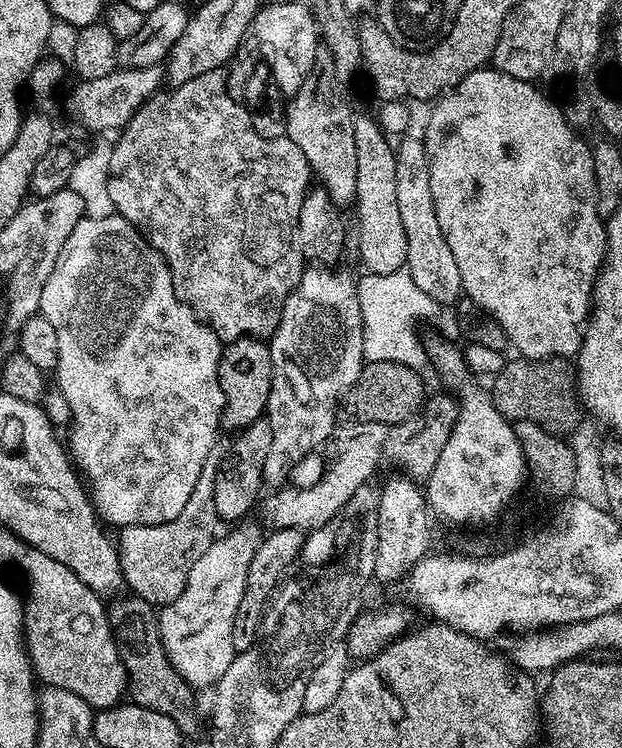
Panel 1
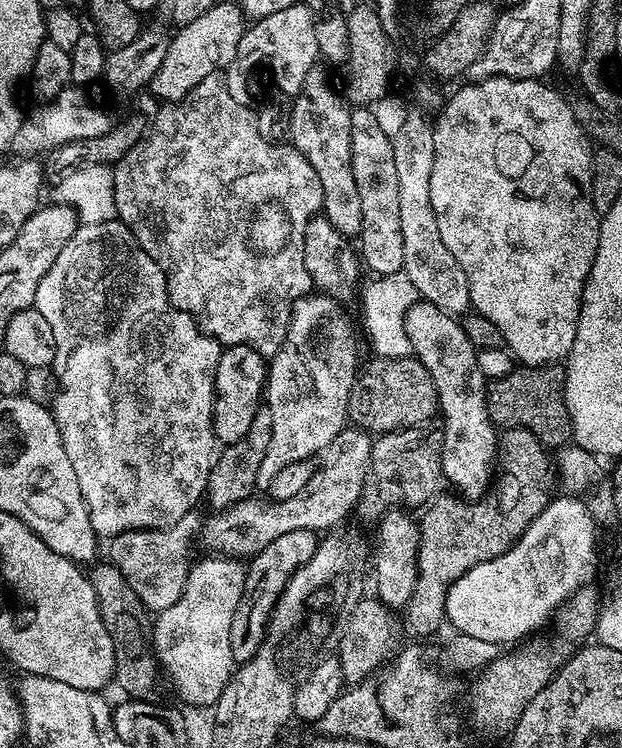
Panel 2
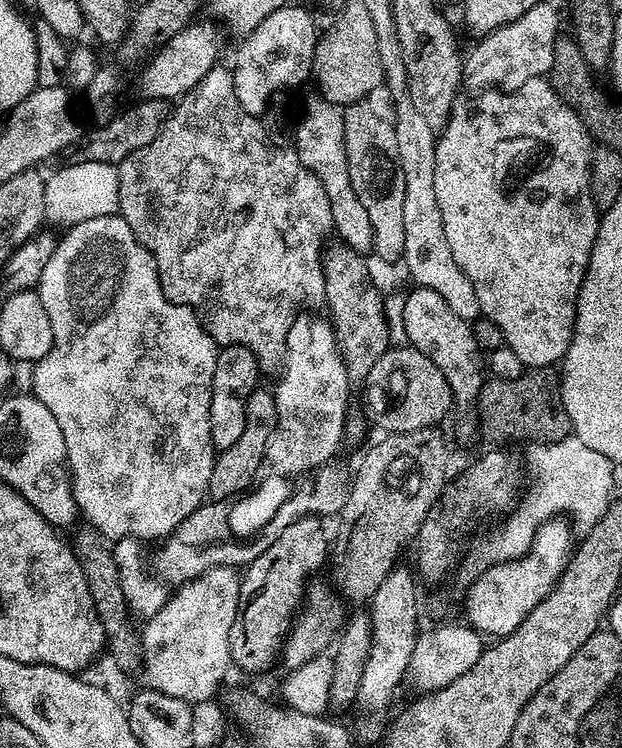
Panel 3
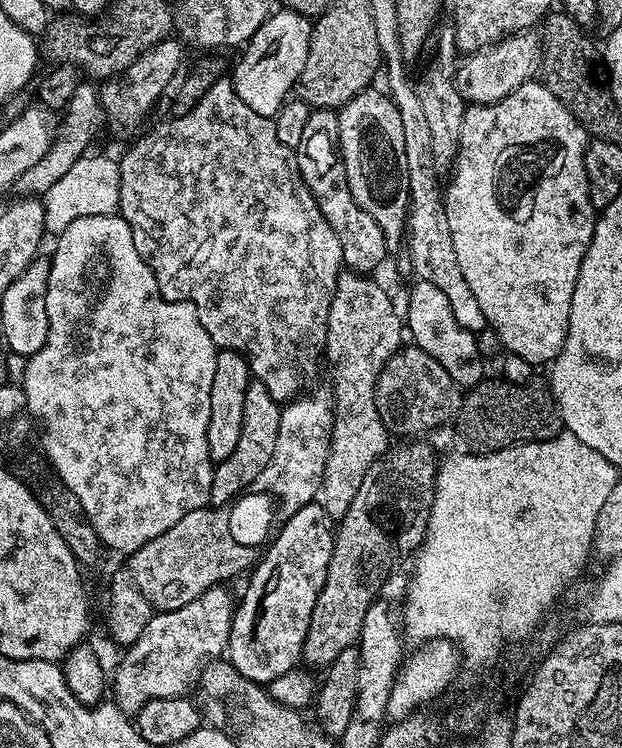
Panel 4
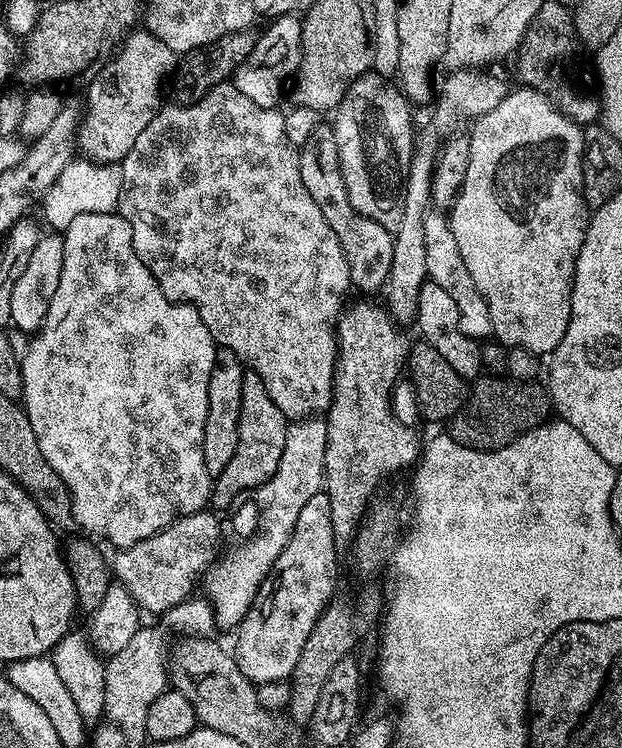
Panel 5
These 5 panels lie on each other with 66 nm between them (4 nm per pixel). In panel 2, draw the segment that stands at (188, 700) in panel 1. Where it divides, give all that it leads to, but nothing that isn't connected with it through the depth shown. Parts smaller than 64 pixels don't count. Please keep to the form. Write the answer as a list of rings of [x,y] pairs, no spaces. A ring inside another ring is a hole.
[[[111,562],[97,563],[96,569],[90,572],[94,586],[94,594],[98,598],[98,610],[102,614],[102,622],[106,622],[106,630],[110,634],[110,642],[114,642],[114,658],[116,659],[115,683],[133,700],[151,697],[156,683],[162,680],[162,669],[156,661],[156,651],[152,645],[152,625],[150,613],[143,602],[130,590],[130,582],[122,578],[122,574]]]

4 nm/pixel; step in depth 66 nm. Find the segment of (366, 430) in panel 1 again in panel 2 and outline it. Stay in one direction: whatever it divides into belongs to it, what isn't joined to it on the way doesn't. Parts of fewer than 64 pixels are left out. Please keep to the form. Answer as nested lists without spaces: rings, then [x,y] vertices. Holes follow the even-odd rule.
[[[345,426],[340,433],[326,446],[318,460],[318,467],[312,478],[308,480],[304,490],[290,498],[280,500],[266,500],[266,503],[259,496],[251,496],[240,500],[231,507],[221,509],[208,517],[201,525],[200,542],[214,554],[230,555],[234,558],[251,558],[274,542],[275,538],[280,538],[283,534],[288,534],[292,530],[310,529],[315,532],[324,532],[337,526],[343,525],[344,520],[349,515],[353,515],[356,505],[359,503],[362,486],[364,485],[364,475],[368,469],[368,459],[372,453],[373,437],[364,429],[355,426]]]

